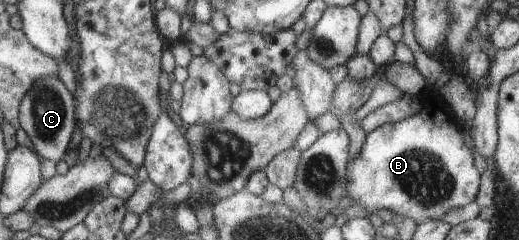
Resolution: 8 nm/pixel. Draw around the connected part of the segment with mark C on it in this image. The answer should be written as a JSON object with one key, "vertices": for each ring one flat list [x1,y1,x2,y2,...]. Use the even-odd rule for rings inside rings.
{"vertices":[[42,77,32,83,24,93,19,105,19,123,28,139,32,142,34,152,42,159,49,159,56,164,63,159,70,135,74,132,74,98,58,77]]}

